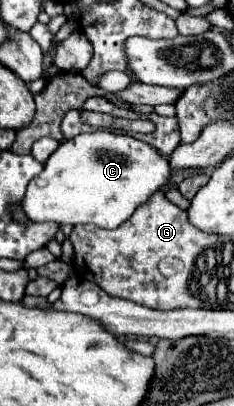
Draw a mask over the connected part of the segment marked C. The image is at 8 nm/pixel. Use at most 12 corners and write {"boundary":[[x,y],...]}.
{"boundary":[[125,133],[63,141],[31,179],[35,223],[115,229],[169,177]]}

